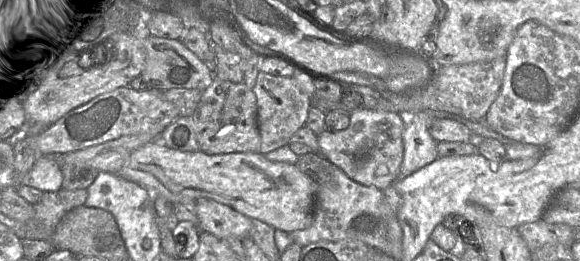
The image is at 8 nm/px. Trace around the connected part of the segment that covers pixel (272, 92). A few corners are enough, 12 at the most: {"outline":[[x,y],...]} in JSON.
{"outline":[[259,73],[260,153],[289,145],[313,99],[295,78]]}

